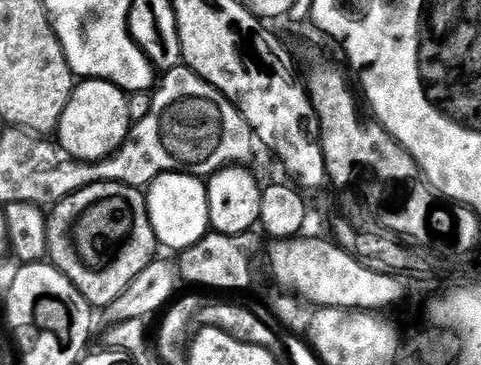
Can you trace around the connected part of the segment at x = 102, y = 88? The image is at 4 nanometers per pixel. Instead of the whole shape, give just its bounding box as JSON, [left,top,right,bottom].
[58,79,134,161]

